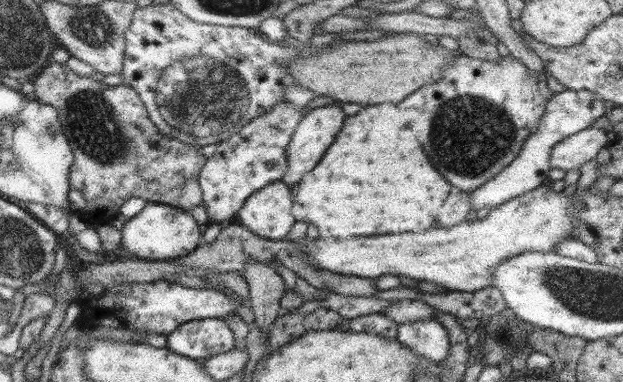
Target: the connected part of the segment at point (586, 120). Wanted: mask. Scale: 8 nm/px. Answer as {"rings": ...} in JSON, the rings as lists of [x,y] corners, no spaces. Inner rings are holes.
{"rings":[[[566,89],[555,93],[547,103],[541,121],[538,122],[539,129],[535,134],[528,136],[513,162],[499,172],[497,177],[491,178],[483,186],[470,192],[470,208],[475,211],[481,210],[481,208],[492,209],[548,183],[548,173],[551,170],[549,160],[551,160],[551,151],[555,145],[565,138],[577,134],[580,130],[592,127],[593,122],[605,115],[605,101],[599,94],[591,91]]]}

